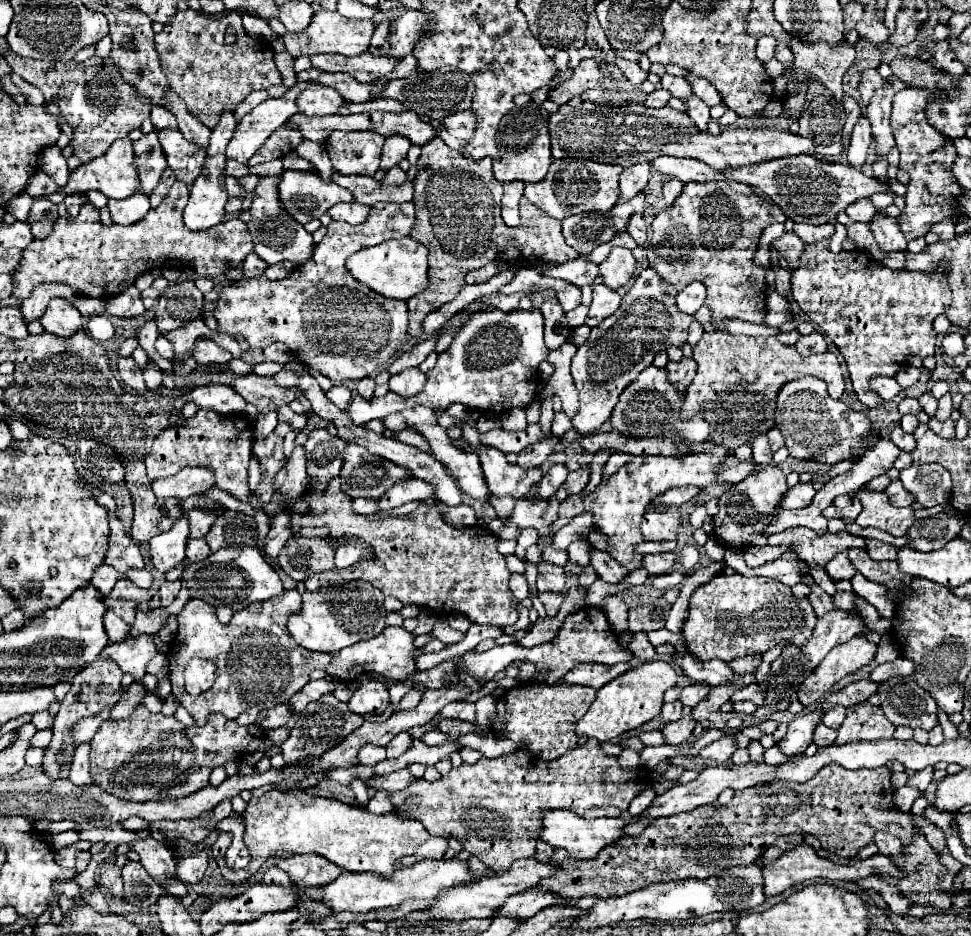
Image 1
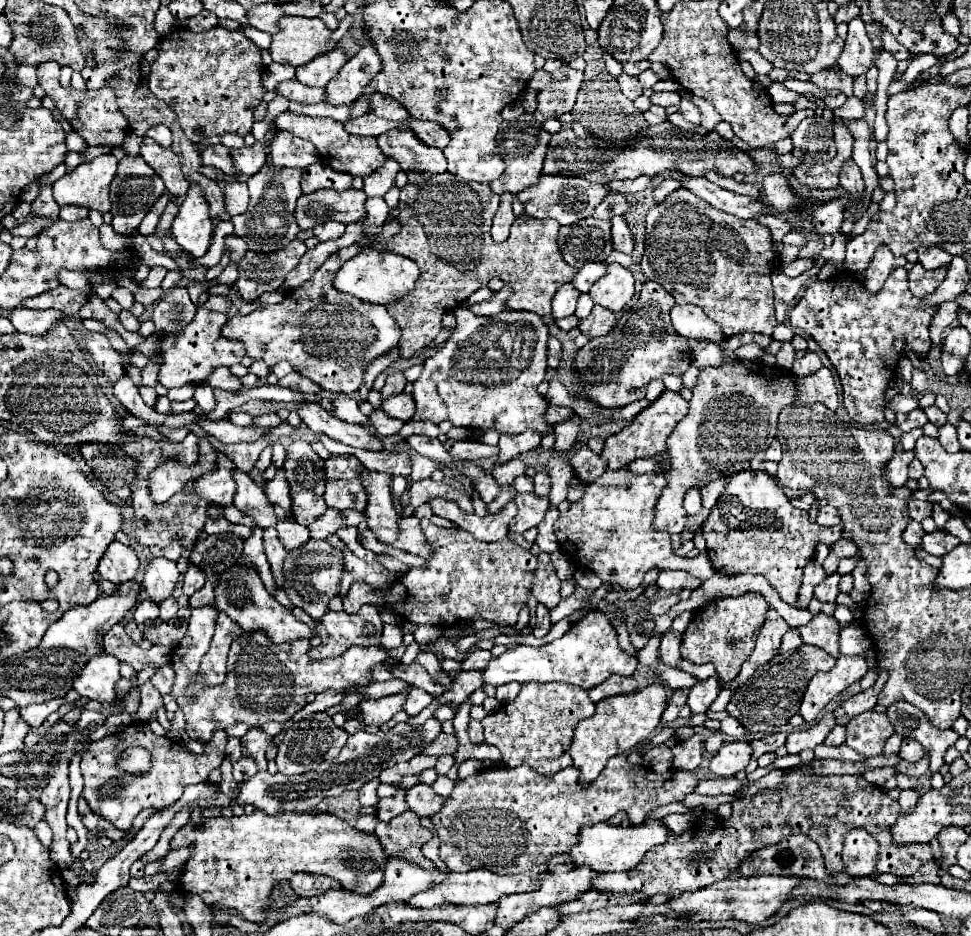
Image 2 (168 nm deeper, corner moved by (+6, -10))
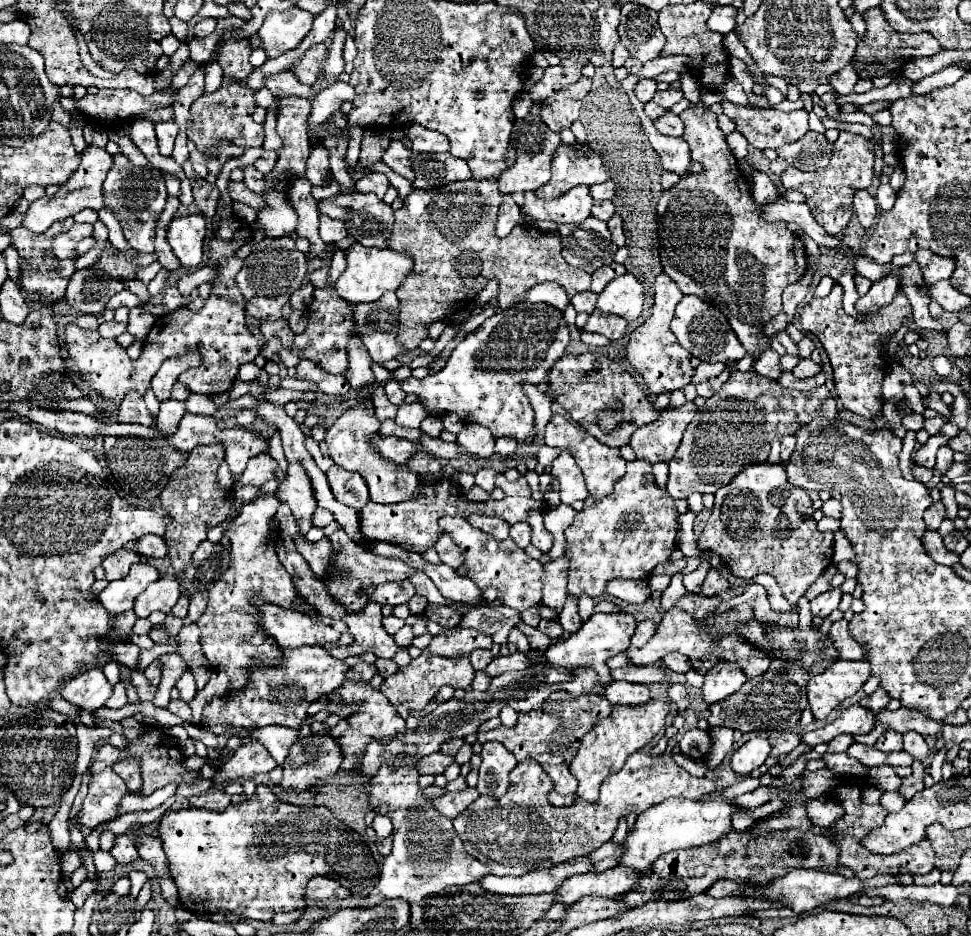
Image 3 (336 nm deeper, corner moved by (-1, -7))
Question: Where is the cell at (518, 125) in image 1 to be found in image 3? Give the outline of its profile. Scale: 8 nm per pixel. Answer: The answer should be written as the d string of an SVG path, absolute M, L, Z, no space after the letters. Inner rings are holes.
M527 114L523 120L515 120L513 122L513 130L511 130L511 144L517 150L517 162L513 168L505 170L499 176L499 190L501 194L511 194L511 192L529 192L529 190L537 190L541 188L549 178L551 178L551 160L555 150L561 144L559 134L551 132L547 128L547 124L543 124L543 120L535 114Z

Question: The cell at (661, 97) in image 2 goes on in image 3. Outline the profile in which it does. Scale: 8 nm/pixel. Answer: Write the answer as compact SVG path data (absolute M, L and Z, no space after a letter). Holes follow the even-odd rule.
M667 88L667 90L657 90L655 96L653 96L653 102L659 104L661 108L669 110L673 104L677 104L679 100L683 100L683 92L681 90L673 90L673 88Z

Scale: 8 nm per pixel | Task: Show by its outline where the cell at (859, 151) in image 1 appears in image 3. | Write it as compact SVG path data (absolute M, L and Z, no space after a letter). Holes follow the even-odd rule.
M861 190L857 192L855 196L855 214L859 218L859 224L867 230L871 226L875 226L875 218L877 218L877 200L867 192L867 190Z

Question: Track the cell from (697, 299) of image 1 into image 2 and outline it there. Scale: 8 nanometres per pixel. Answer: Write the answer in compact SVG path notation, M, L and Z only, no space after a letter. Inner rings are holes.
M690 303L674 305L670 309L670 317L672 317L672 325L674 325L676 333L680 333L684 337L708 339L708 341L716 341L716 343L720 343L724 339L720 327L716 323L712 323L698 305L690 305Z

